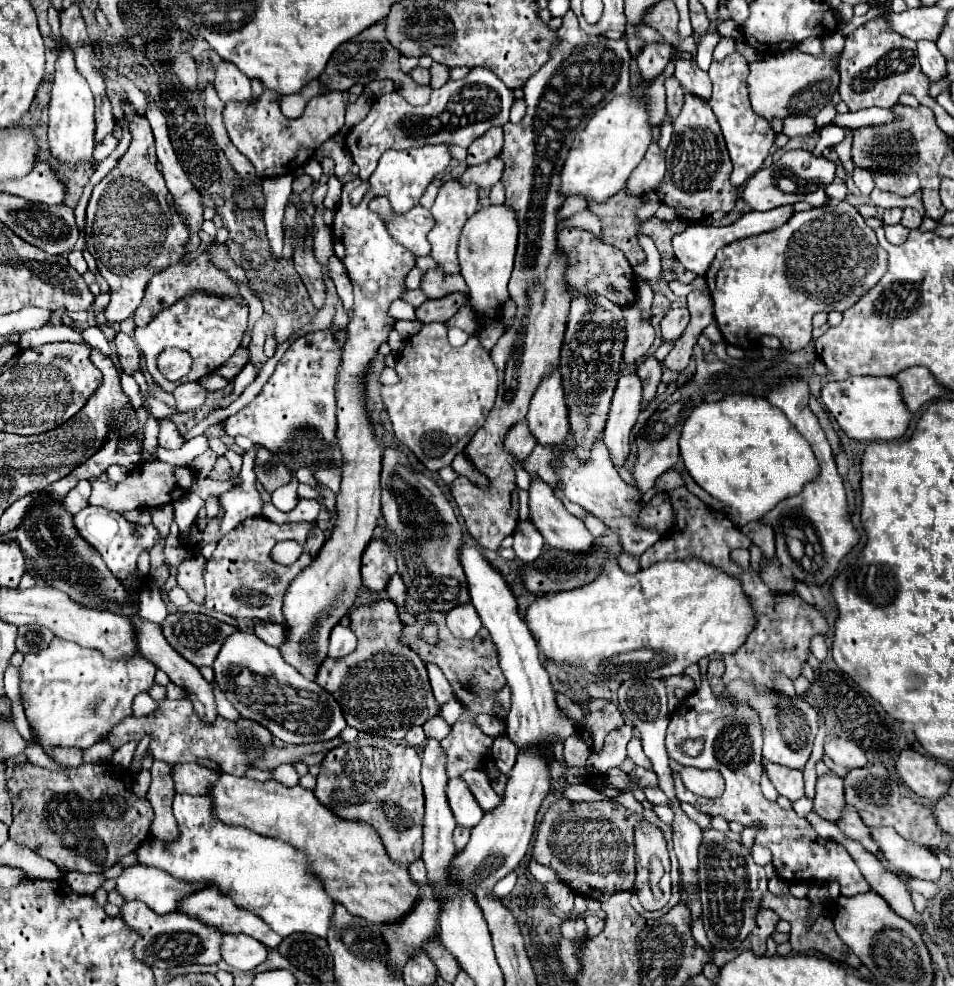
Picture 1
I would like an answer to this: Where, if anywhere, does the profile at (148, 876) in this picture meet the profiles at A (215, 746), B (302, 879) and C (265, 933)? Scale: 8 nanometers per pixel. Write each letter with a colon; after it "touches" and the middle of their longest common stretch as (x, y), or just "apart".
A: apart
B: touches (170, 875)
C: touches (185, 895)

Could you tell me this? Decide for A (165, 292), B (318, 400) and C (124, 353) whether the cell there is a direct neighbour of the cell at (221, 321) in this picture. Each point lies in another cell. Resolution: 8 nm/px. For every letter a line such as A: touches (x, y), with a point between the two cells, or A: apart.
A: touches (186, 294)
B: apart
C: touches (137, 346)

